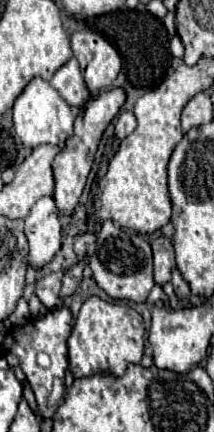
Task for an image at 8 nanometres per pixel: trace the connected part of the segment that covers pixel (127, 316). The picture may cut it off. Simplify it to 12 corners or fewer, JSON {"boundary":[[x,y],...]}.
{"boundary":[[84,301],[68,359],[74,379],[122,377],[144,353],[134,309]]}

